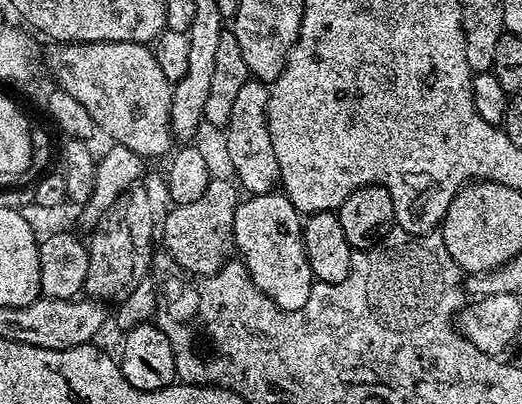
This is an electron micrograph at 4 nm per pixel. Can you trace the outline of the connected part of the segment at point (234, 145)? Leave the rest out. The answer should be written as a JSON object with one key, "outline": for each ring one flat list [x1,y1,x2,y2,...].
{"outline":[[251,79,240,87,232,106,230,121,224,126,227,139,229,156,235,168,234,177,237,184,247,194,273,193,279,188,278,164,276,163,276,151,272,151,272,135,268,135,268,119,266,108,270,90,267,82]]}

